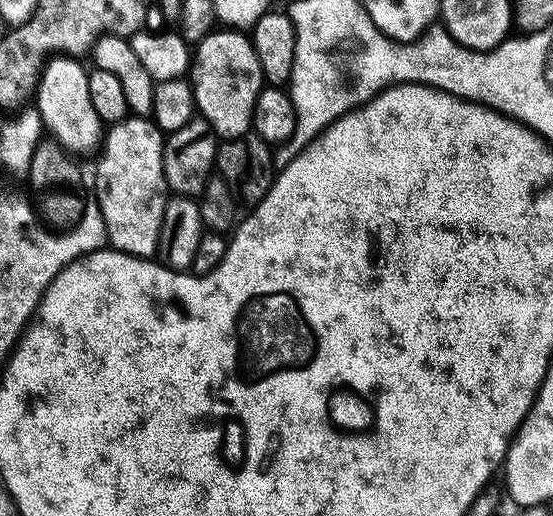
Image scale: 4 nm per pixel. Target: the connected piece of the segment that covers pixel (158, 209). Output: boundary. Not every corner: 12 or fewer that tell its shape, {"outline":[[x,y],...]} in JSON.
{"outline":[[111,123],[96,162],[107,245],[157,257],[165,135]]}

